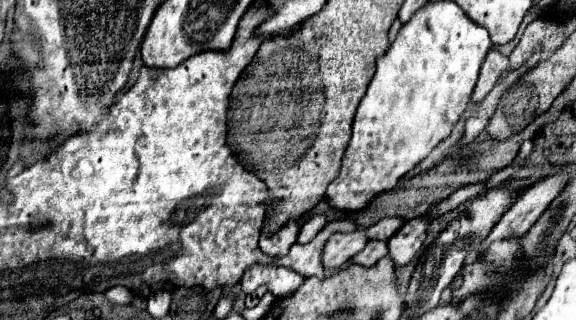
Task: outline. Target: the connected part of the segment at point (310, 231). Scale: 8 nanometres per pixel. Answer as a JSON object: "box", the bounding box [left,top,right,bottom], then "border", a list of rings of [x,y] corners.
{"box":[298,214,326,242],"border":[[[312,214],[308,220],[306,220],[306,224],[302,226],[302,230],[300,230],[300,236],[298,236],[298,242],[310,242],[322,228],[326,226],[326,216],[324,214]]]}

